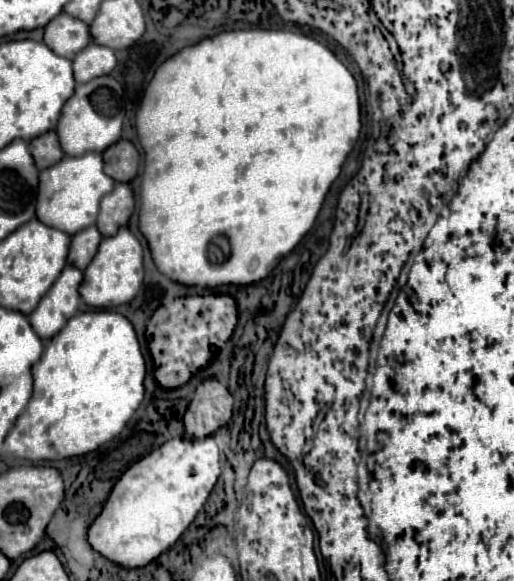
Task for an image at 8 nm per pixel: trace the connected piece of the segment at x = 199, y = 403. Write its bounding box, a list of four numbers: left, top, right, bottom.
[184,380,232,438]

